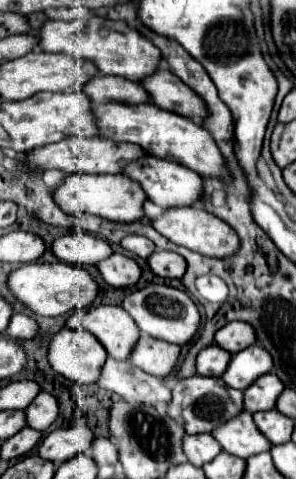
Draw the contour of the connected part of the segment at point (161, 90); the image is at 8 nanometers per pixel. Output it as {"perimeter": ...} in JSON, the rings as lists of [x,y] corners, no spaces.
{"perimeter":[[[158,69],[152,77],[144,81],[144,89],[150,93],[152,101],[166,111],[178,113],[192,121],[208,119],[208,107],[204,99],[184,85],[172,71]]]}

